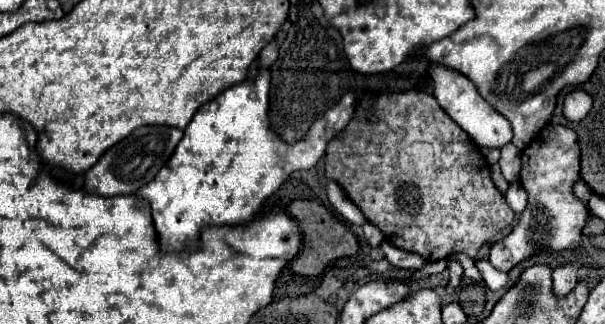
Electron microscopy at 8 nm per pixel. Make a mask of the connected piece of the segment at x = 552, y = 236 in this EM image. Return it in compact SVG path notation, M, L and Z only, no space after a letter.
M548 126L532 144L522 150L520 184L530 192L528 208L522 212L514 232L504 240L492 244L490 264L496 270L508 272L512 266L528 258L536 248L564 250L578 248L580 234L586 224L586 206L572 196L572 186L580 176L580 152L576 146L576 134L566 126Z

